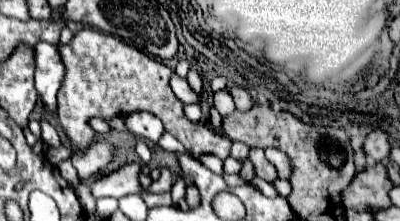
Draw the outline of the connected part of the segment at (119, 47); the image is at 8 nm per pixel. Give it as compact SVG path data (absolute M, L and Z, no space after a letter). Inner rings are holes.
M92 27L78 31L68 45L58 43L58 53L66 69L62 87L58 91L58 119L78 149L84 149L94 137L94 131L86 123L90 117L106 119L116 115L130 115L136 111L148 111L164 123L164 129L172 133L188 149L190 155L198 157L202 153L214 153L220 159L226 159L230 155L232 141L226 135L214 133L210 127L186 119L182 101L170 93L168 79L172 69L164 63L144 55L118 37L106 35Z

